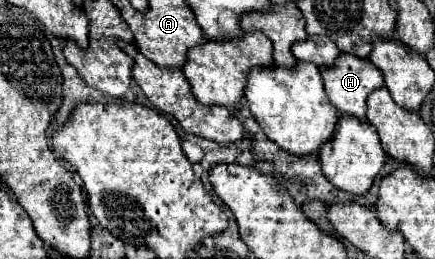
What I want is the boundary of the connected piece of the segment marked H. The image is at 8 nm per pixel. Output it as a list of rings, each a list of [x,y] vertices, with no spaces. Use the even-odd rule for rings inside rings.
[[[341,53],[341,57],[331,67],[323,67],[321,77],[323,77],[323,83],[325,83],[325,93],[327,93],[329,101],[333,103],[333,107],[343,115],[357,117],[359,121],[367,121],[365,119],[365,113],[367,113],[365,101],[367,101],[367,97],[373,91],[385,87],[381,71],[369,59],[361,61],[357,57],[351,57],[349,53]]]

